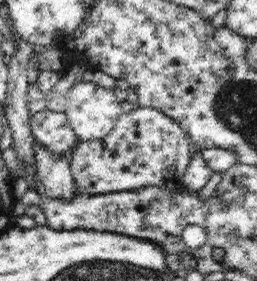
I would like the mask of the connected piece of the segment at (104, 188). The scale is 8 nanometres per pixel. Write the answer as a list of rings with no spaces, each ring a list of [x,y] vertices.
[[[139,106],[122,113],[104,138],[78,141],[68,158],[77,194],[97,195],[183,182],[194,151],[191,139],[174,119],[152,107]]]

